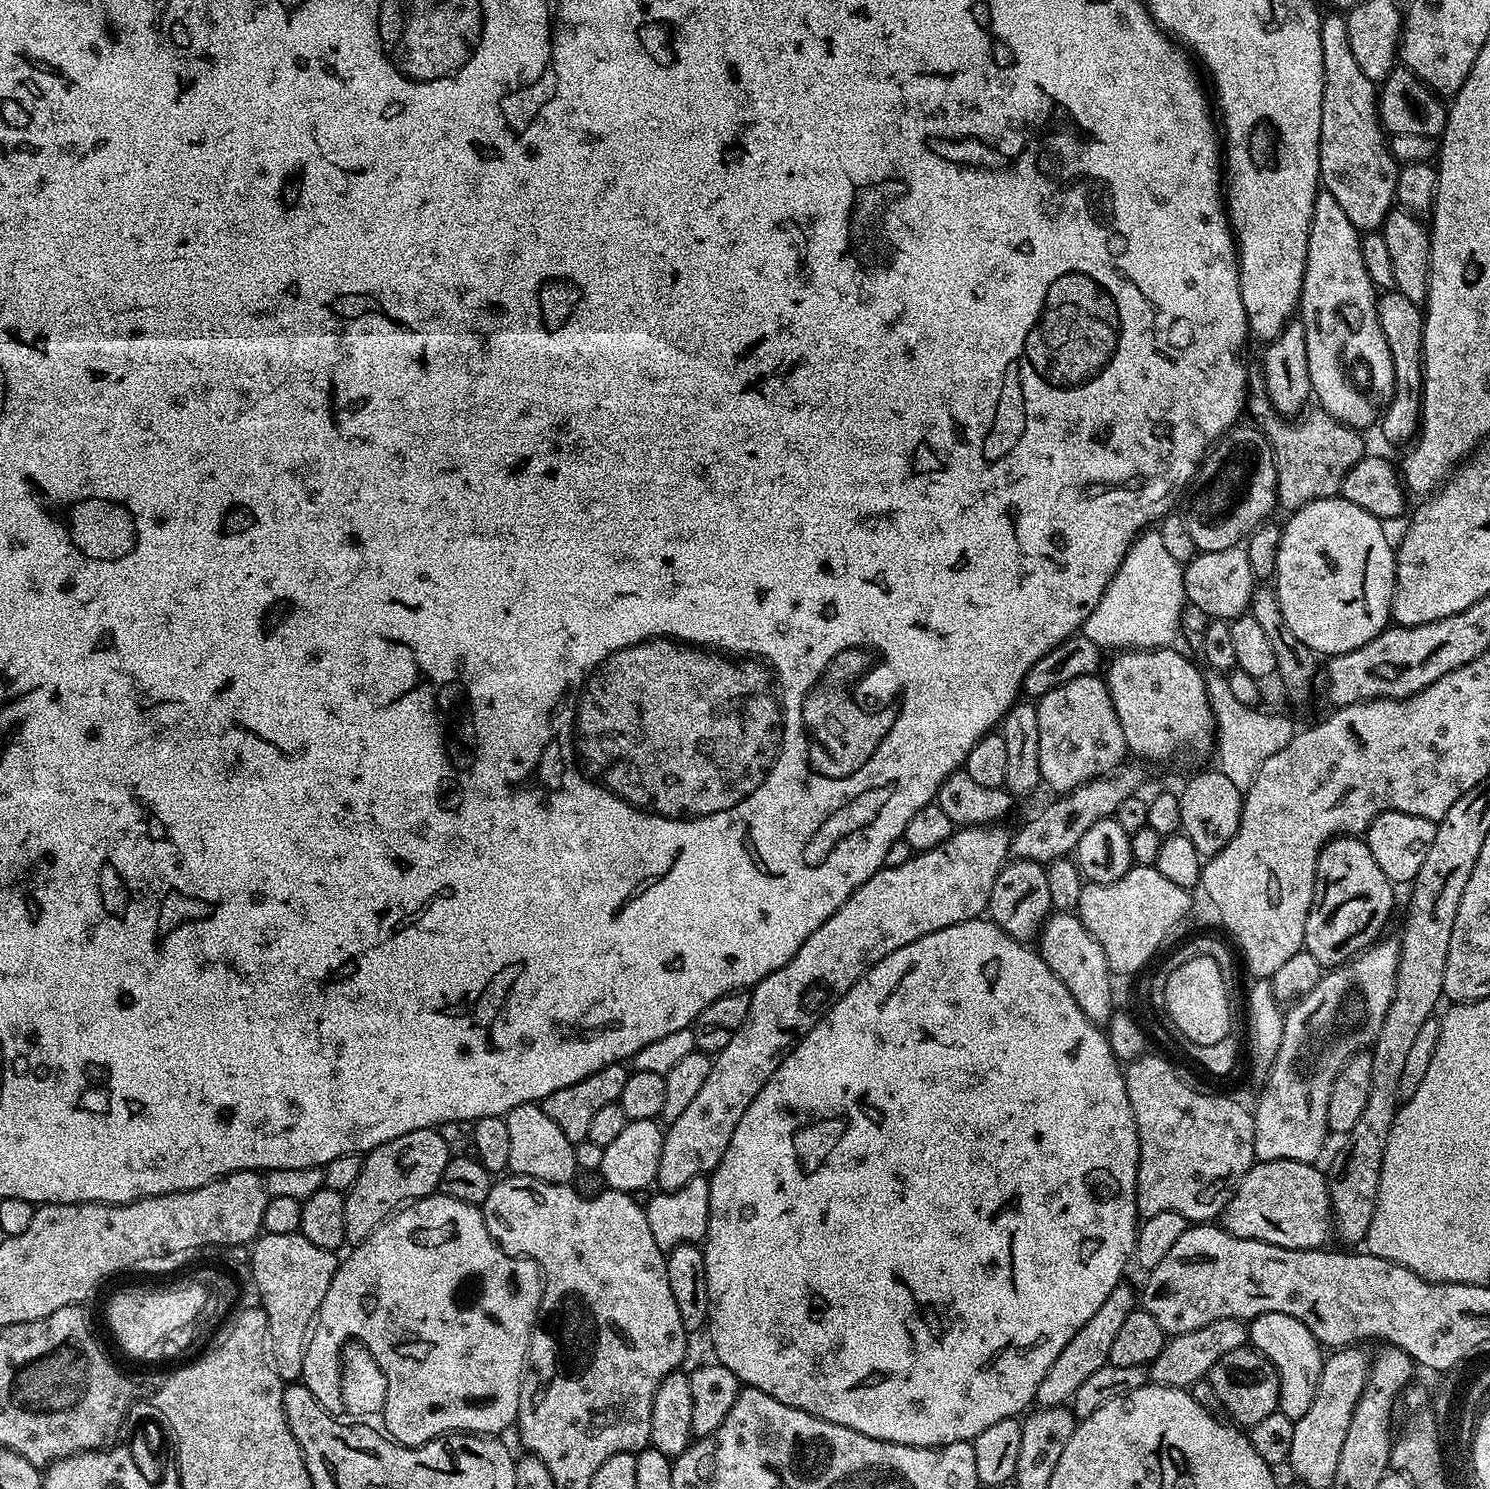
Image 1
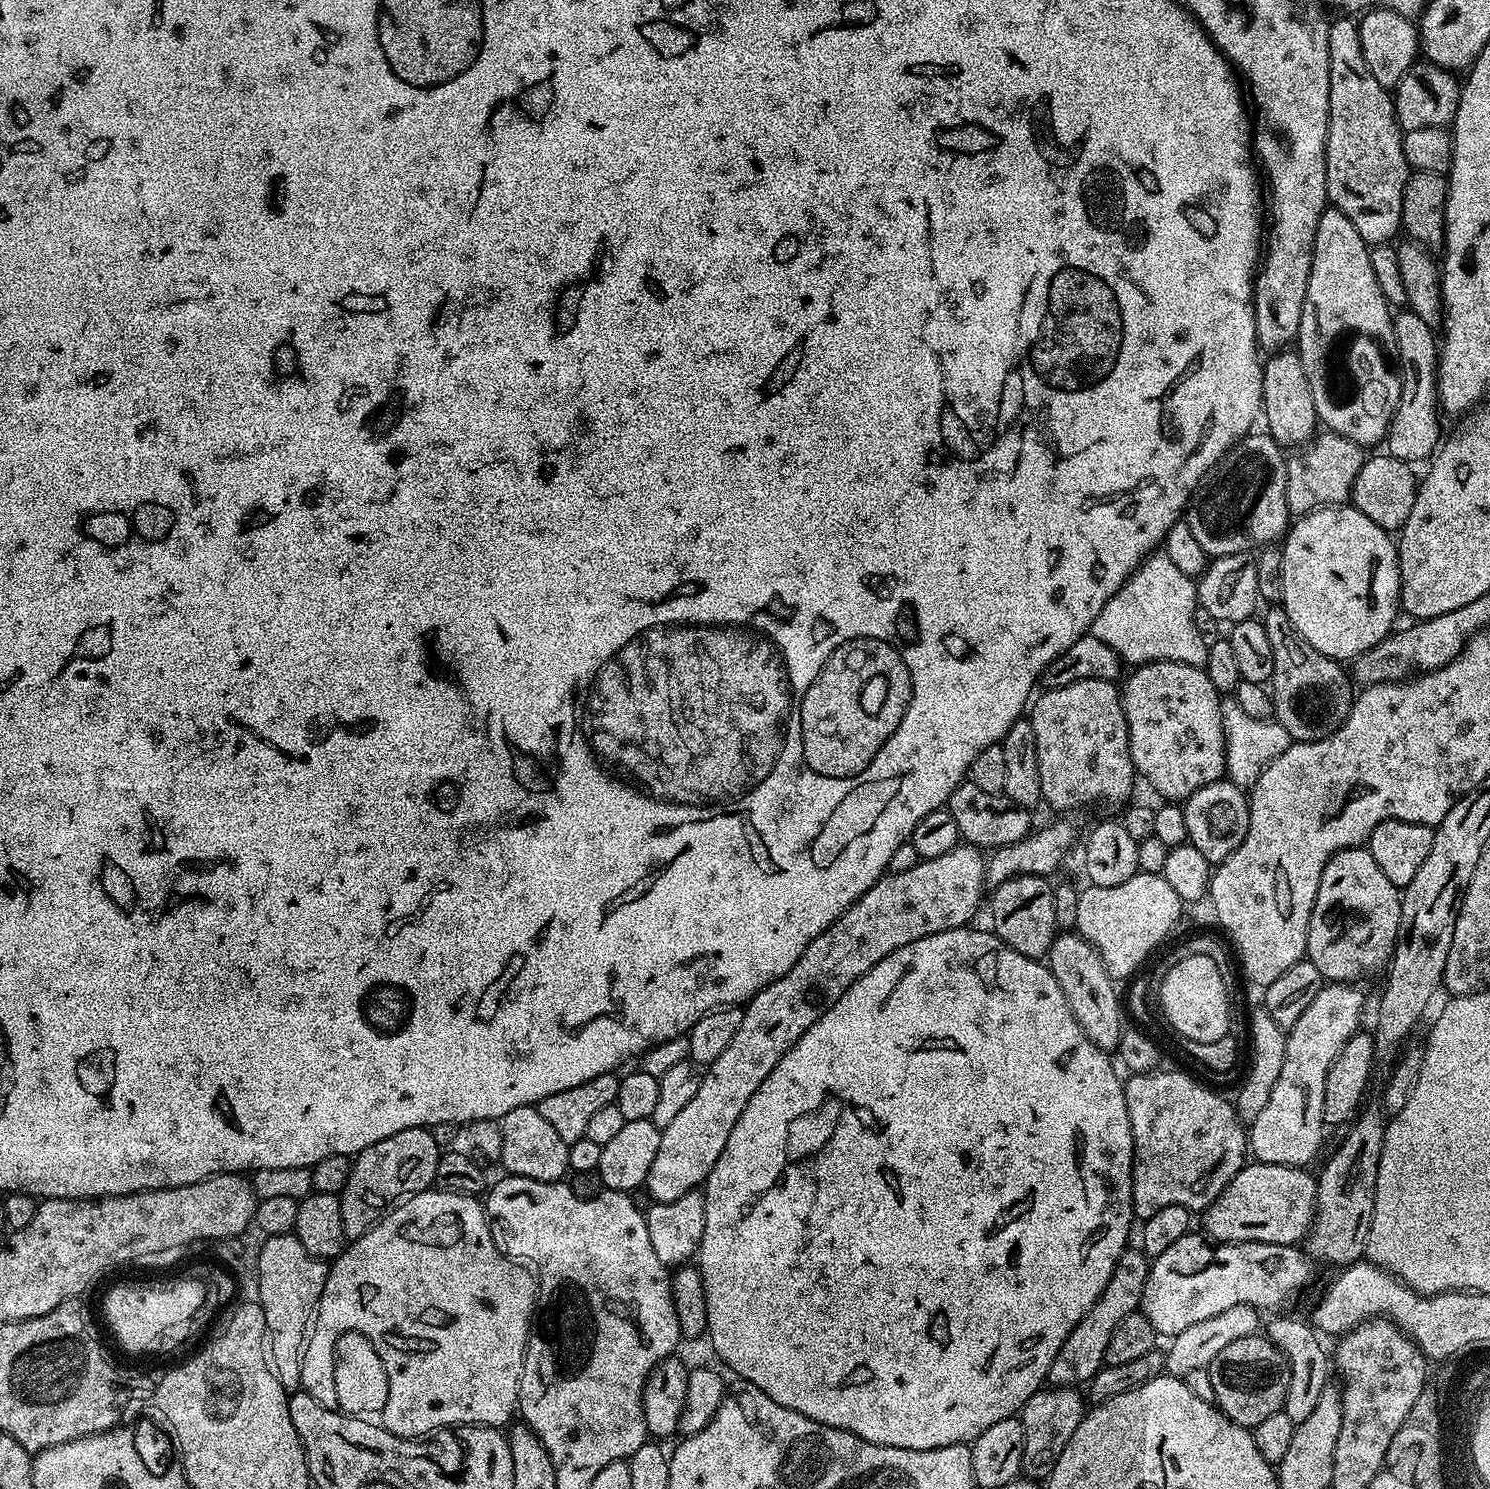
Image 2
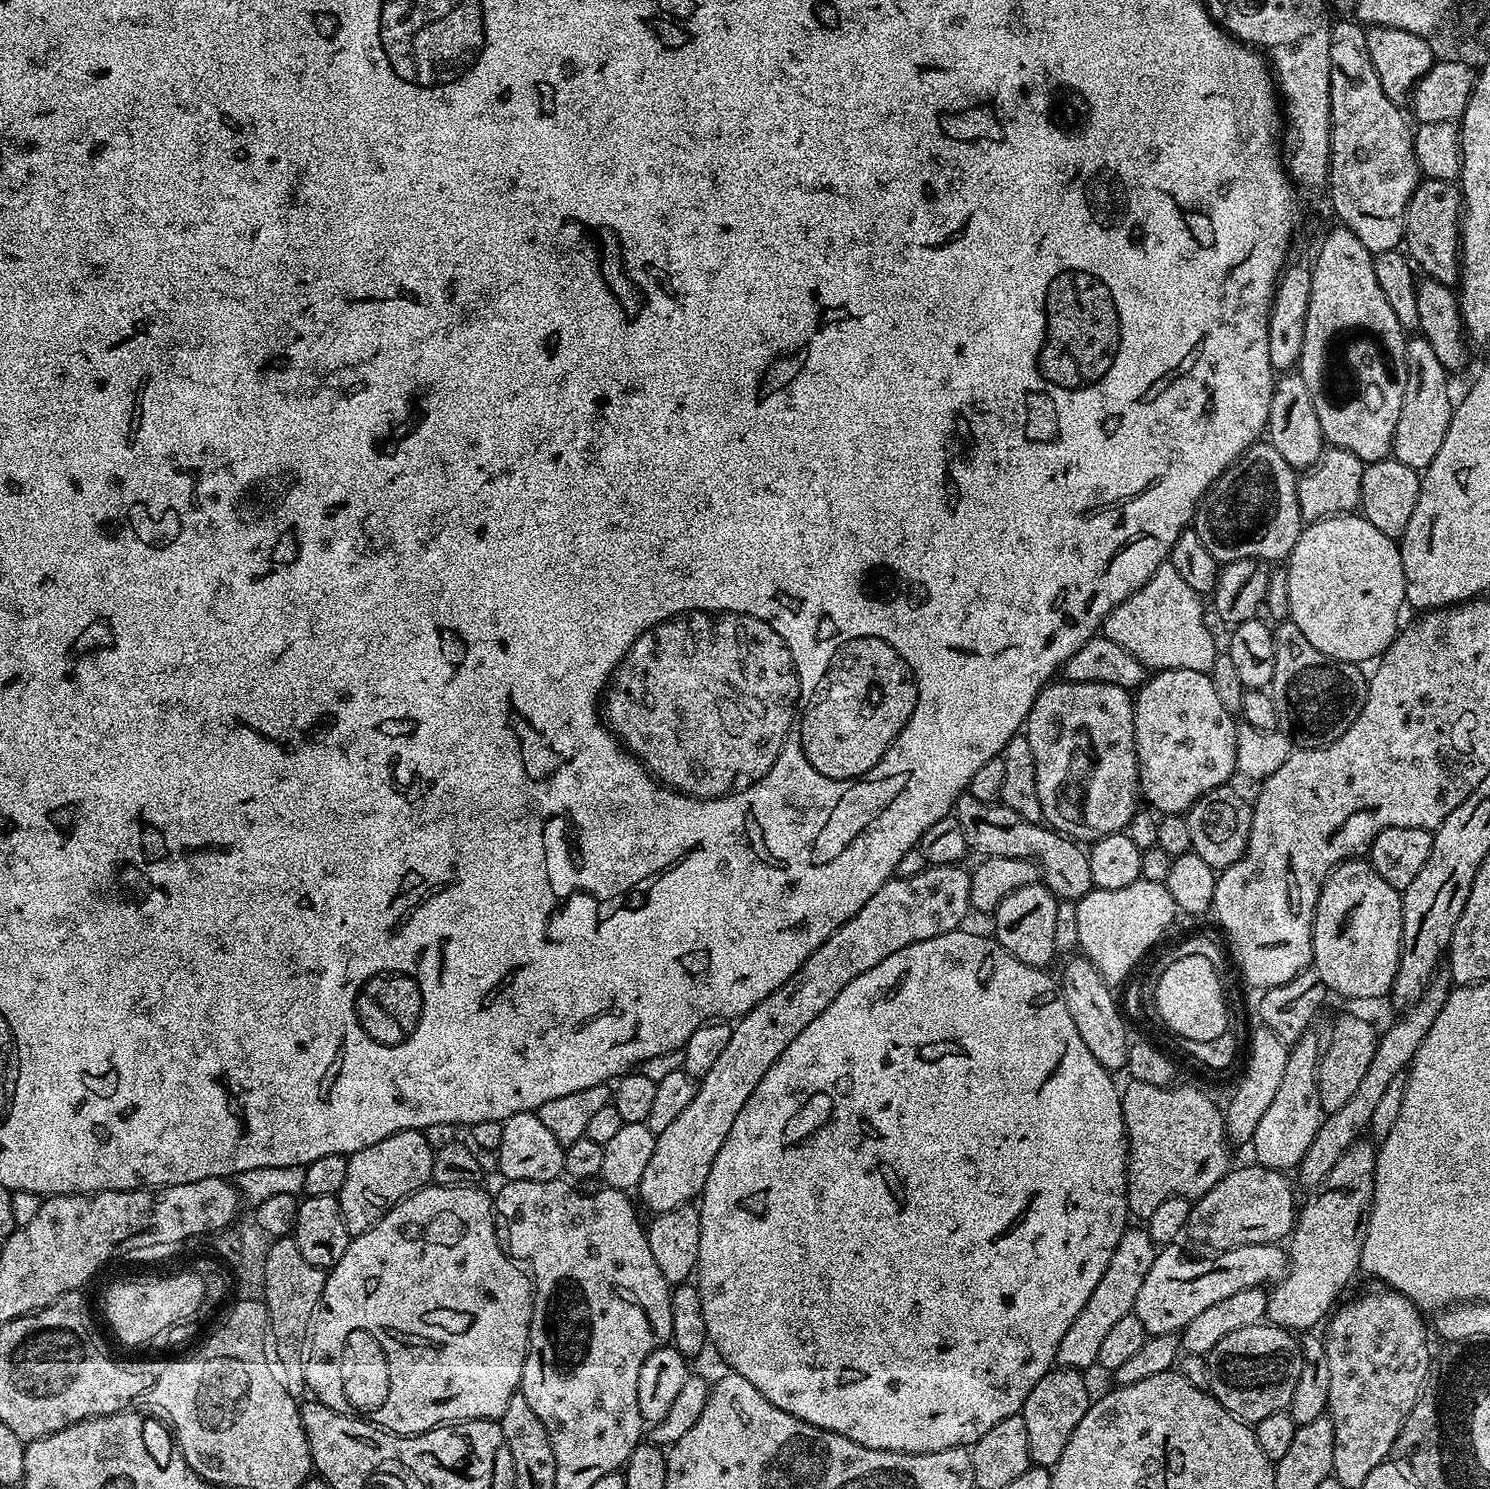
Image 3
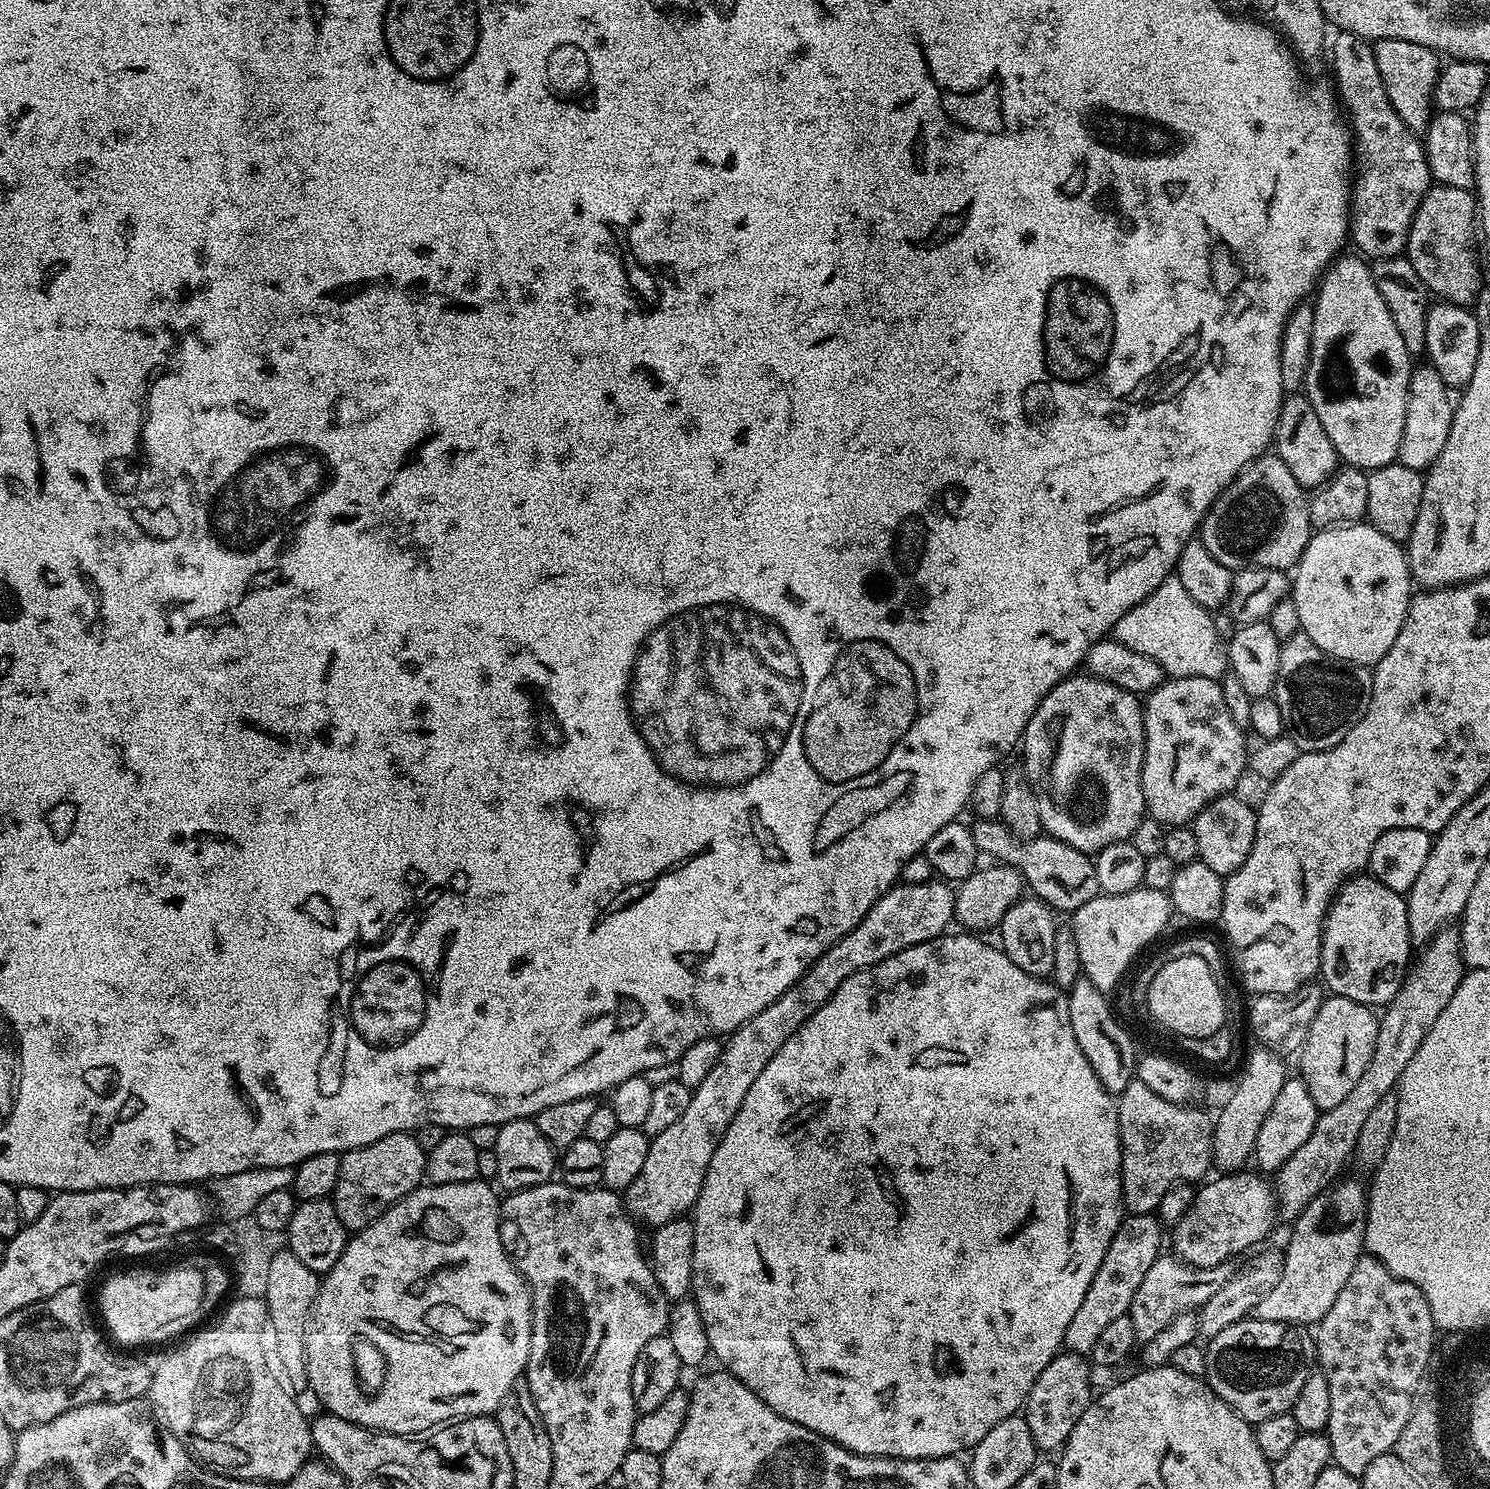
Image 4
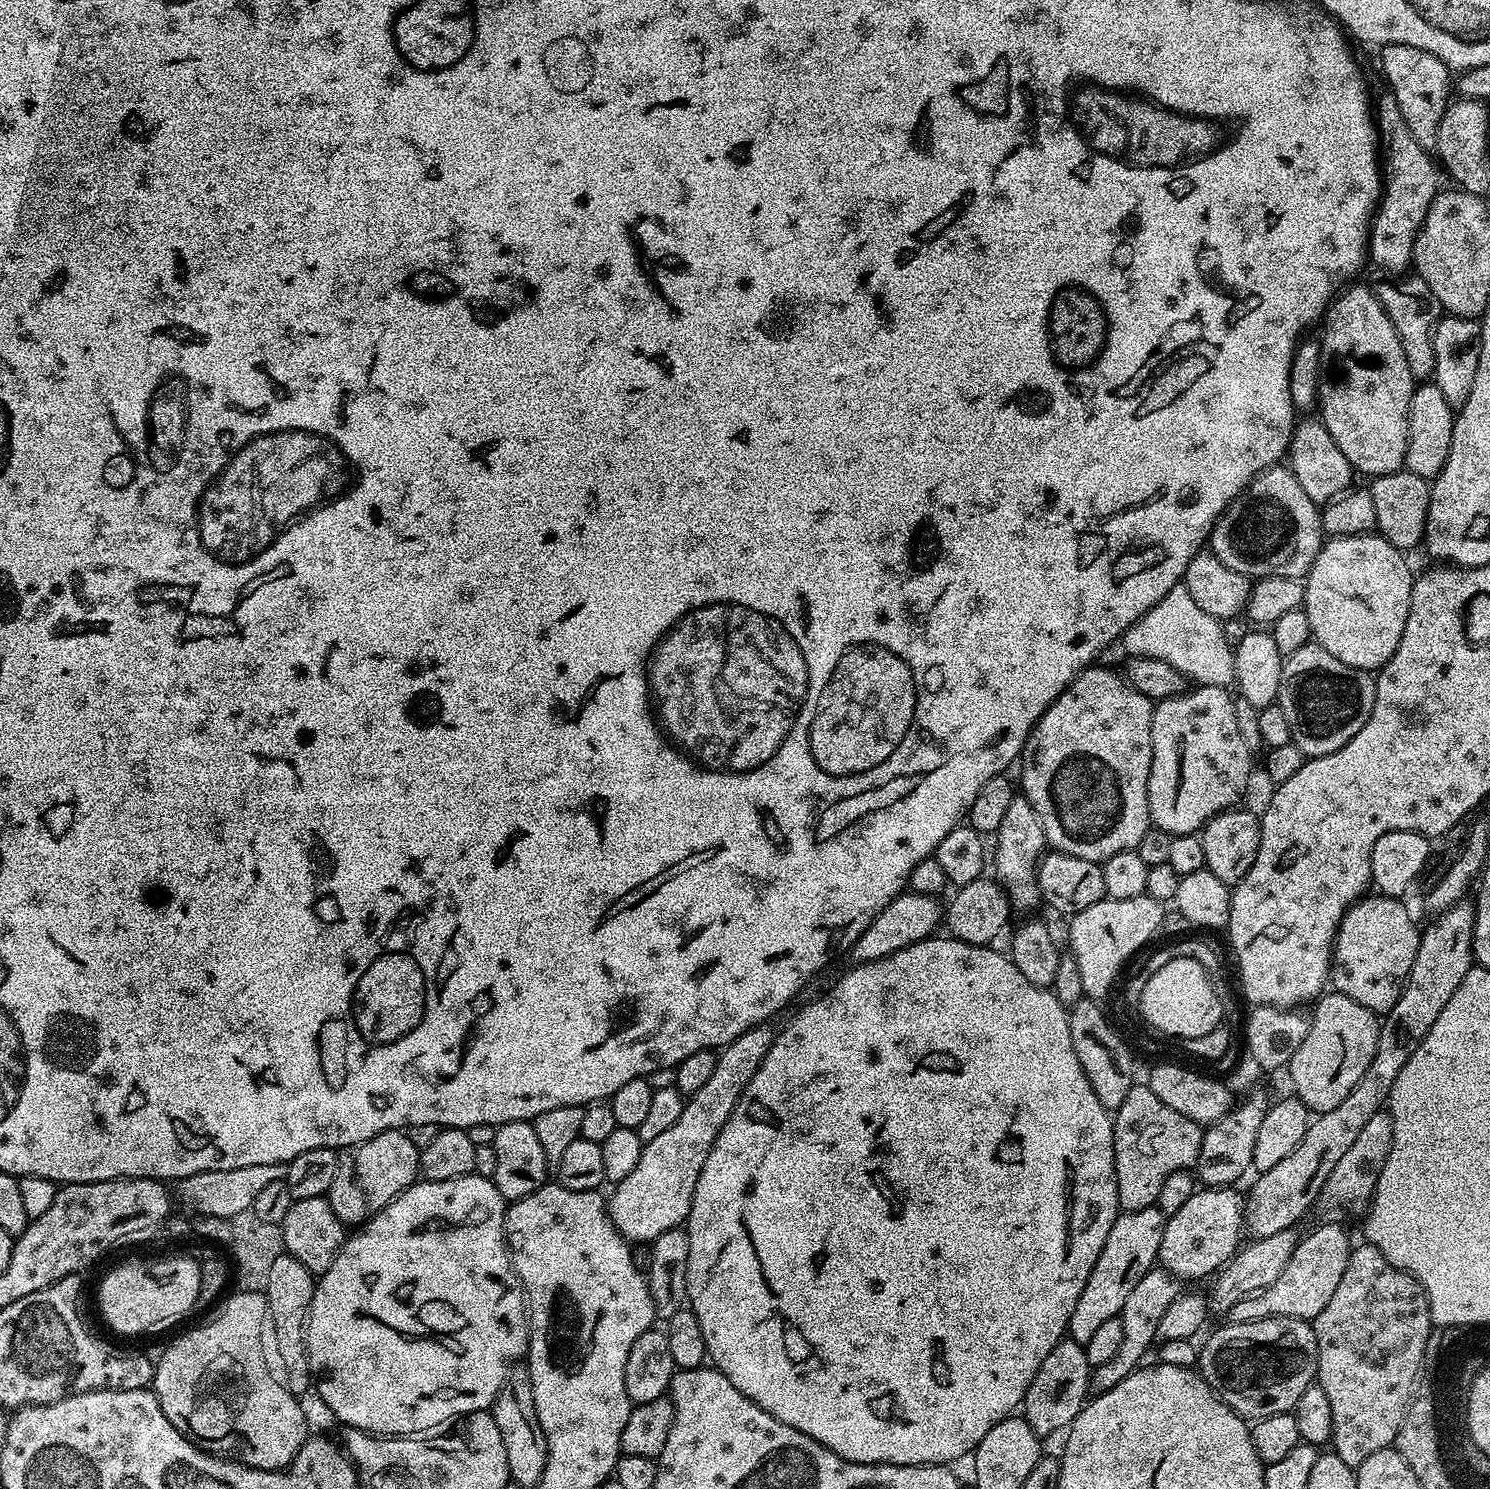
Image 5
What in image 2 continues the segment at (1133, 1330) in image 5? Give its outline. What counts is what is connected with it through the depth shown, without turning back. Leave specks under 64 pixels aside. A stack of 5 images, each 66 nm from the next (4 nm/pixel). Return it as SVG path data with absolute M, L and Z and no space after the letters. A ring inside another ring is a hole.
M1189 1234L1178 1238L1174 1246L1151 1261L1139 1311L1150 1318L1150 1326L1154 1326L1161 1337L1182 1334L1186 1326L1214 1318L1214 1314L1222 1314L1222 1310L1230 1310L1230 1306L1248 1304L1257 1310L1283 1309L1280 1307L1294 1299L1312 1280L1314 1264L1303 1247L1253 1240L1221 1244L1200 1236Z

